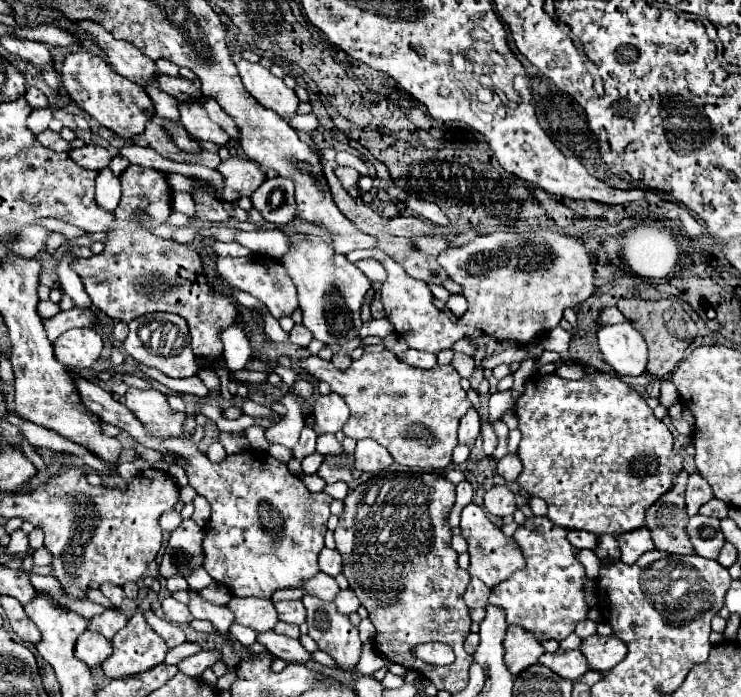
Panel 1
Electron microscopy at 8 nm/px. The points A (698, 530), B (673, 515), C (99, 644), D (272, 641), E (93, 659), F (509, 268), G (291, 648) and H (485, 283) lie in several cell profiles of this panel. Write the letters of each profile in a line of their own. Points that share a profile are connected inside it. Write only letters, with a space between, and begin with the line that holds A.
A
B
C E
D G
F H

